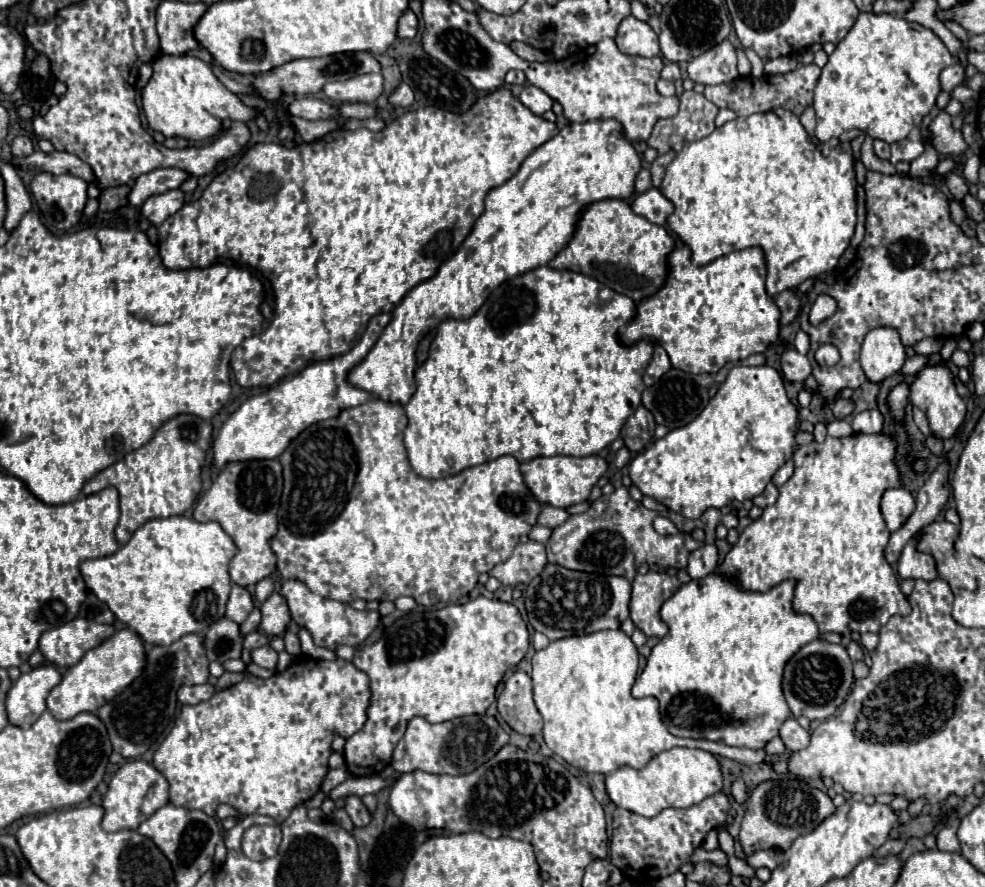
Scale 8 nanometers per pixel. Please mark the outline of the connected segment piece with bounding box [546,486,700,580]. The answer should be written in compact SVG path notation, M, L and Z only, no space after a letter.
M624 486L616 488L608 496L600 496L584 514L570 516L562 526L552 530L552 536L546 544L550 562L564 566L568 570L580 570L588 574L606 574L606 576L622 576L632 580L638 566L642 562L658 564L666 568L684 570L688 566L688 556L692 550L700 546L692 538L692 530L696 528L694 520L688 520L676 512L666 512L666 518L670 518L678 534L674 536L660 536L652 528L652 520L658 516L658 512L646 510L642 502L634 502L628 496L628 490Z

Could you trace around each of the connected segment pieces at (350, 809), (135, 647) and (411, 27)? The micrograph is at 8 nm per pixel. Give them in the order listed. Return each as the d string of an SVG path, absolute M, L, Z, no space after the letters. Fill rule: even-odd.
M348 796L346 798L346 812L348 812L348 816L352 818L352 822L354 822L354 826L366 826L368 822L370 822L370 814L368 814L368 810L366 810L366 806L360 802L360 798L358 796Z
M124 628L88 650L78 664L68 668L62 682L48 696L48 710L56 720L70 720L82 712L96 712L116 694L120 694L144 668L144 646L136 632Z
M408 8L398 20L398 38L414 38L418 32L418 20L414 12Z

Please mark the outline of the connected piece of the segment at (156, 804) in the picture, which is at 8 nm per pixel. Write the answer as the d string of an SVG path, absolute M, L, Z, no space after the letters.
M128 760L118 768L118 772L112 776L108 784L108 792L102 800L104 818L102 828L106 832L118 832L118 830L136 830L140 822L144 822L148 816L152 816L158 808L168 804L168 782L166 778L148 762L144 760Z

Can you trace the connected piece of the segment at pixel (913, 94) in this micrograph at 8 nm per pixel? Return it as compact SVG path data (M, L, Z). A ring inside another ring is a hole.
M860 12L852 30L828 56L828 62L822 68L822 74L814 88L814 136L820 142L828 142L830 138L840 136L842 132L856 128L866 132L870 138L878 138L888 144L908 138L936 104L936 96L940 94L940 72L946 68L944 60L946 64L954 62L952 54L942 44L942 40L928 28L914 22L906 22L904 18L894 14L876 16L872 12Z

